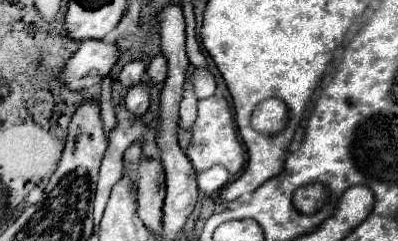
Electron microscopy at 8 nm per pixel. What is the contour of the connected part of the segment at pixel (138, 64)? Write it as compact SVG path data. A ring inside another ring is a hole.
M131 61L131 63L127 63L127 65L121 69L121 73L119 73L119 81L121 81L123 87L133 87L135 83L141 81L143 73L145 73L145 65L143 65L143 61Z

